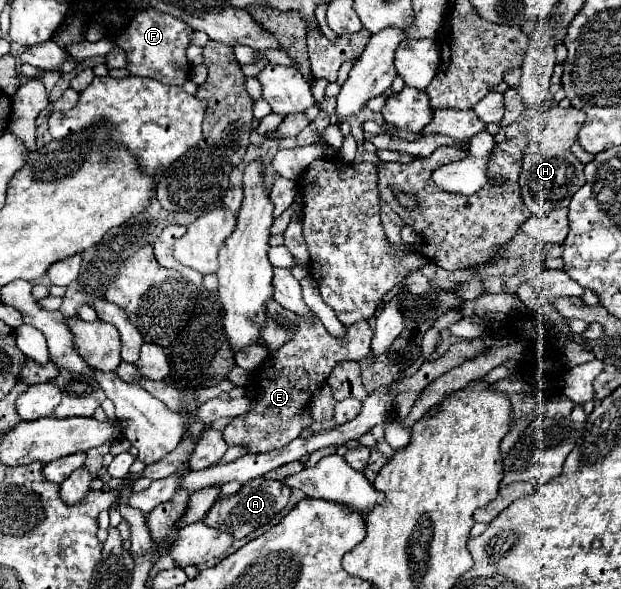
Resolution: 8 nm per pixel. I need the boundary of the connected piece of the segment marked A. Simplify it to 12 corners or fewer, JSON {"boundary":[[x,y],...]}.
{"boundary":[[265,477],[219,497],[203,521],[235,539],[267,525],[291,489]]}

